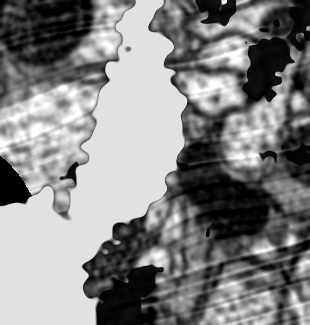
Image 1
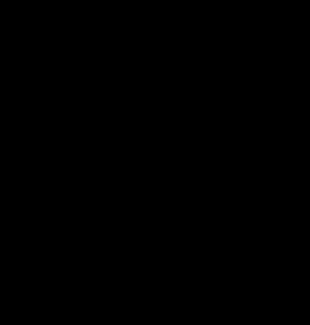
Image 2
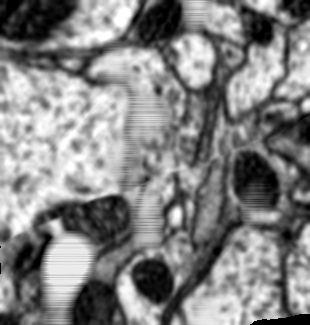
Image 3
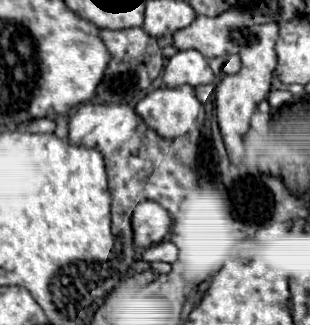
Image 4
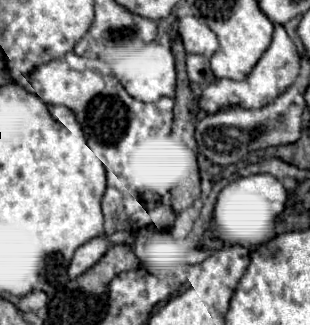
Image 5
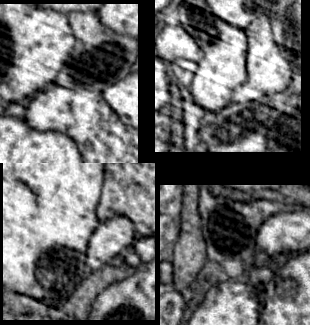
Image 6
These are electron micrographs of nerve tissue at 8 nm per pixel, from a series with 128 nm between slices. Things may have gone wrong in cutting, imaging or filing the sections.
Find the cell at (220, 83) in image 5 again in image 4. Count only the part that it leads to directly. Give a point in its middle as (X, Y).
(307, 59)

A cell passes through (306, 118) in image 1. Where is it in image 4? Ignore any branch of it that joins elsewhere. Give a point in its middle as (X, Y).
(278, 98)

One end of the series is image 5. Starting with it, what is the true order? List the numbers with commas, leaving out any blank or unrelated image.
5, 6, 3, 4, 1

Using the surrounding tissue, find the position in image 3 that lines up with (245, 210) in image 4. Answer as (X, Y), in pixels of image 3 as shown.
(246, 189)

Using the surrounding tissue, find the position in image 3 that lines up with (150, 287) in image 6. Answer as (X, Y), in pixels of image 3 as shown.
(175, 251)

